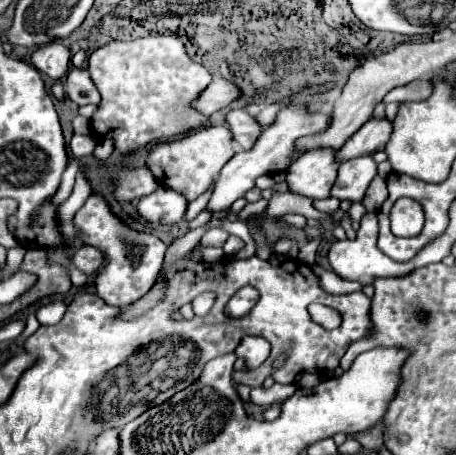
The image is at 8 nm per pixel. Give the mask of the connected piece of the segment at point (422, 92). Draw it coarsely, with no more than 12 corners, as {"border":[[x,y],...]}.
{"border":[[417,81],[395,87],[383,103],[427,99],[431,95],[429,81]]}

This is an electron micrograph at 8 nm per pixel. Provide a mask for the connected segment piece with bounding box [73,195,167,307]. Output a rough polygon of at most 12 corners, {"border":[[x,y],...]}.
{"border":[[97,195],[75,215],[77,237],[105,253],[95,277],[107,305],[141,299],[167,245],[135,233]]}

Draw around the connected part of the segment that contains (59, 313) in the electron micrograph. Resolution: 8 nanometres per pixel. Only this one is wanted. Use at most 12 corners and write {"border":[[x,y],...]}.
{"border":[[61,299],[43,305],[37,311],[41,325],[57,325],[63,319]]}

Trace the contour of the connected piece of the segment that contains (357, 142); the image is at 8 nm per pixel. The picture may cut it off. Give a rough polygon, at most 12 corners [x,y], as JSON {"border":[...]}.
{"border":[[369,119],[335,153],[339,163],[385,149],[393,125]]}

